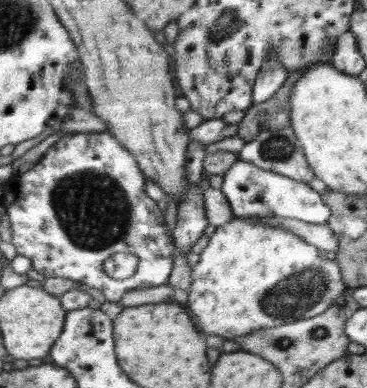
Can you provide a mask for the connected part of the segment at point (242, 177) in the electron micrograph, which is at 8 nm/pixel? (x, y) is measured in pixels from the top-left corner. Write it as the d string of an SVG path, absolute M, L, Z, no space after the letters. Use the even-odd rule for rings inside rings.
M238 160L223 174L221 191L236 217L287 217L311 224L326 223L332 216L332 208L326 206L321 195L305 182L288 178L271 170L264 170L252 162Z

